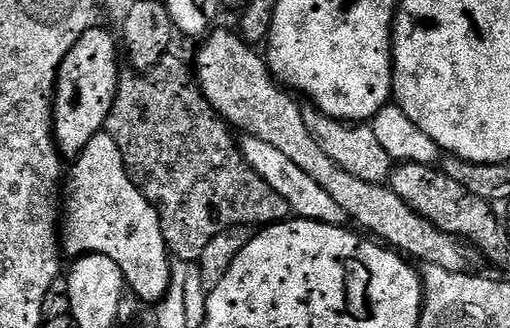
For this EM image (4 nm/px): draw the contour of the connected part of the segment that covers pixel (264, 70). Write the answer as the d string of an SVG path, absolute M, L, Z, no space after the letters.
M216 28L200 44L195 66L200 92L229 127L237 131L240 129L241 135L262 140L262 144L278 148L282 156L294 160L294 164L298 164L298 168L302 168L310 180L322 184L323 190L341 205L353 223L357 222L355 225L361 231L375 236L383 245L409 259L418 258L421 261L419 263L438 264L438 268L446 268L448 272L466 274L473 269L473 247L467 241L455 234L442 233L437 226L430 224L430 220L418 216L418 212L414 212L410 204L406 204L406 200L402 200L402 196L398 196L391 186L350 176L346 168L330 160L330 156L318 148L314 136L310 136L304 123L303 109L299 105L296 107L297 99L273 78L267 61L261 55L259 58L252 51L255 49L239 33L232 31L231 34L228 30Z

